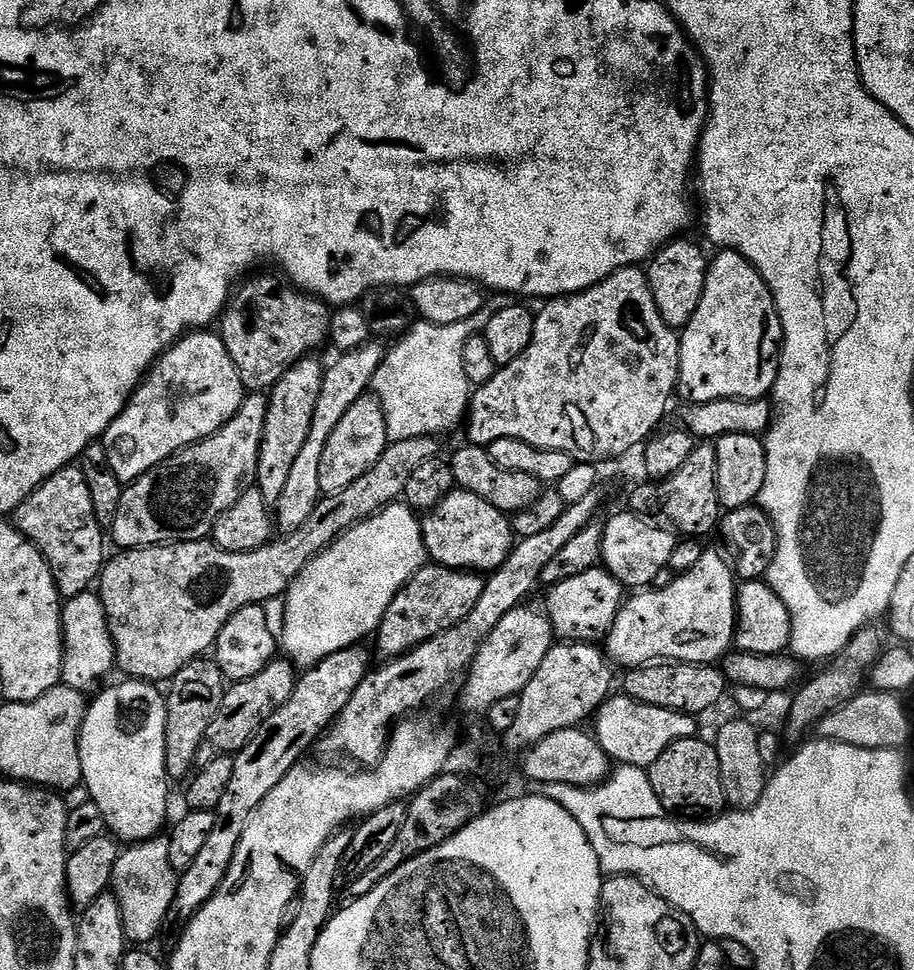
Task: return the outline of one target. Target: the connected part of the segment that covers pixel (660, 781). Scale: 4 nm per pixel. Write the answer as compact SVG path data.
M700 739L674 742L646 769L650 786L664 809L677 818L697 822L719 817L726 808L722 770L718 766L715 743L708 741L707 744Z

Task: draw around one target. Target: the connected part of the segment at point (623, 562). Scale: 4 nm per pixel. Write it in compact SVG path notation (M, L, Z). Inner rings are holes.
M631 510L623 511L604 524L600 559L603 567L607 568L610 574L614 574L614 578L618 578L618 582L624 585L625 589L644 590L655 585L658 574L662 574L662 570L668 567L678 536L675 531L651 519L638 516Z

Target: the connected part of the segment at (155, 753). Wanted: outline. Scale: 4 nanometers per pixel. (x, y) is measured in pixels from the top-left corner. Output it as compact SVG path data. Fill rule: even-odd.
M124 678L121 681L121 684L112 684L109 688L101 687L99 689L101 692L96 697L94 695L91 697L88 709L84 715L84 721L82 722L82 730L80 731L80 761L82 762L82 774L84 775L82 784L85 789L88 787L88 792L86 792L87 799L92 800L94 806L98 806L98 810L102 810L105 829L117 841L129 845L140 844L144 840L150 840L154 836L161 835L169 823L168 784L170 785L170 777L166 770L166 714L168 713L168 701L165 693L156 689L159 687L155 683L131 678Z

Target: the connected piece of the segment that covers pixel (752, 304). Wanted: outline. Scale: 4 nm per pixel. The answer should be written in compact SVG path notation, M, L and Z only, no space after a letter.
M720 250L711 257L702 302L694 310L694 318L679 333L680 383L679 391L689 396L689 401L701 404L715 400L763 400L769 395L780 369L780 349L784 331L772 291L766 286L762 274L742 254Z

